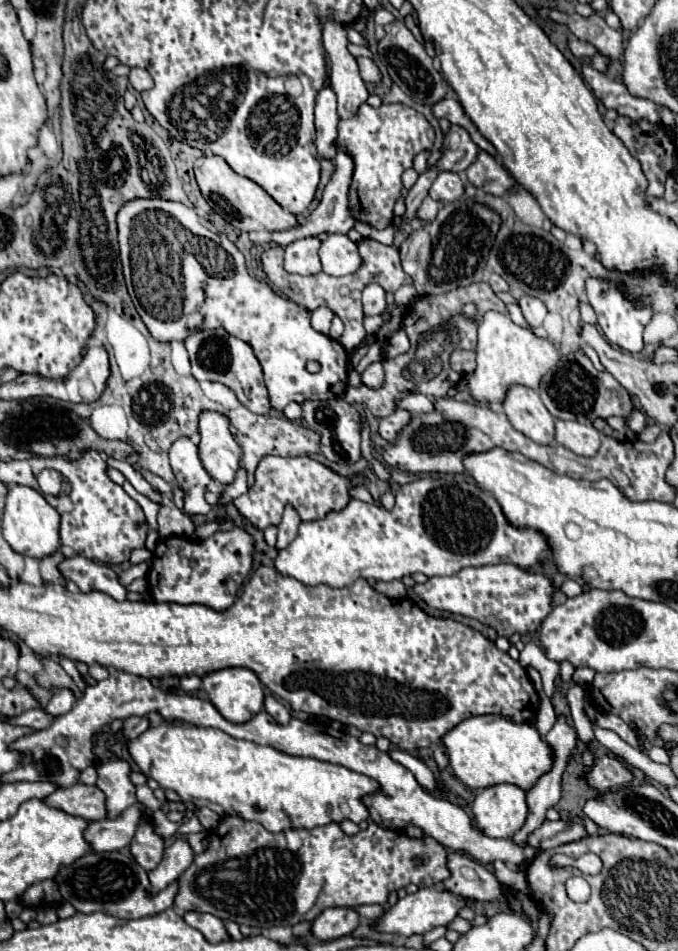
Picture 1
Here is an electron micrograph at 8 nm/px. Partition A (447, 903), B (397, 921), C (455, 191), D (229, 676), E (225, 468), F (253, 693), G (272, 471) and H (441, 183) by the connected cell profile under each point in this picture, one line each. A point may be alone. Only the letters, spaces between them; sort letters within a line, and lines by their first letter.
A B
C H
D F
E
G

